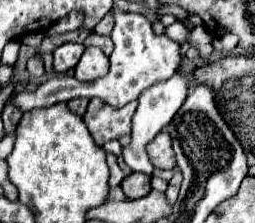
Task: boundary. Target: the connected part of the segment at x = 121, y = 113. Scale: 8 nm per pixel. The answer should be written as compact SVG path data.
M93 98L83 116L97 146L119 138L119 134L131 132L131 118L135 114L137 102L129 102L123 108L113 108L107 102Z

